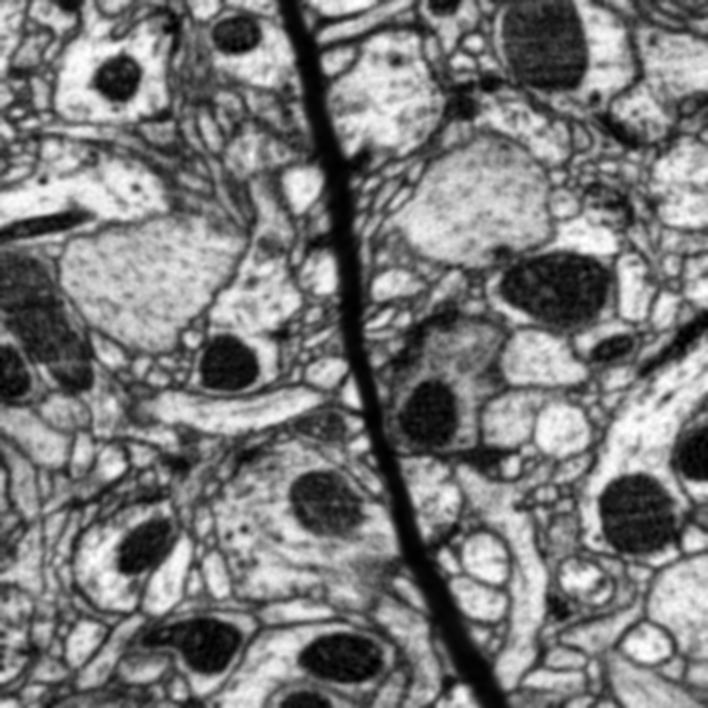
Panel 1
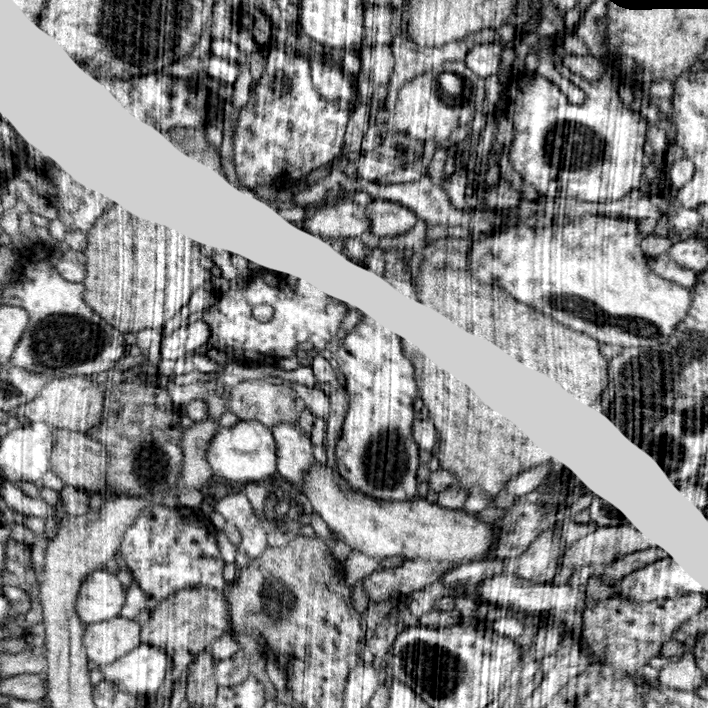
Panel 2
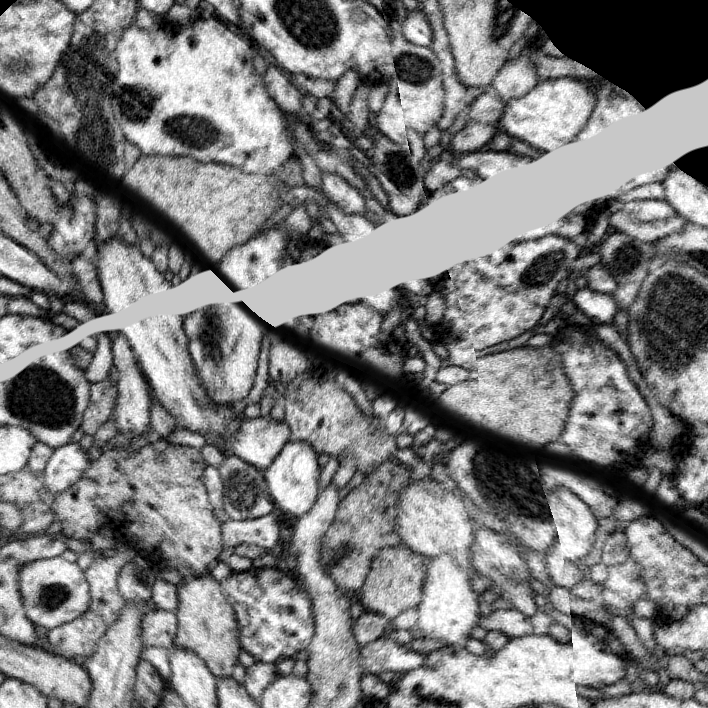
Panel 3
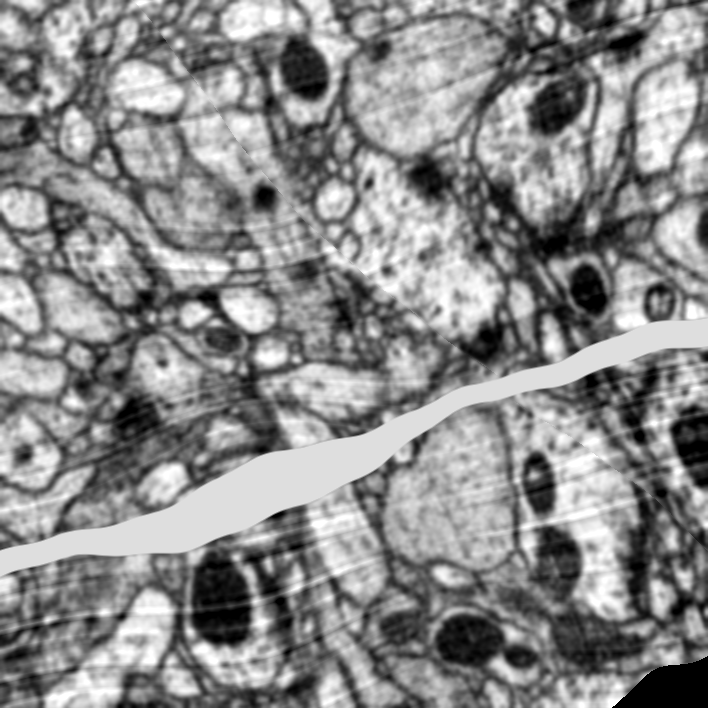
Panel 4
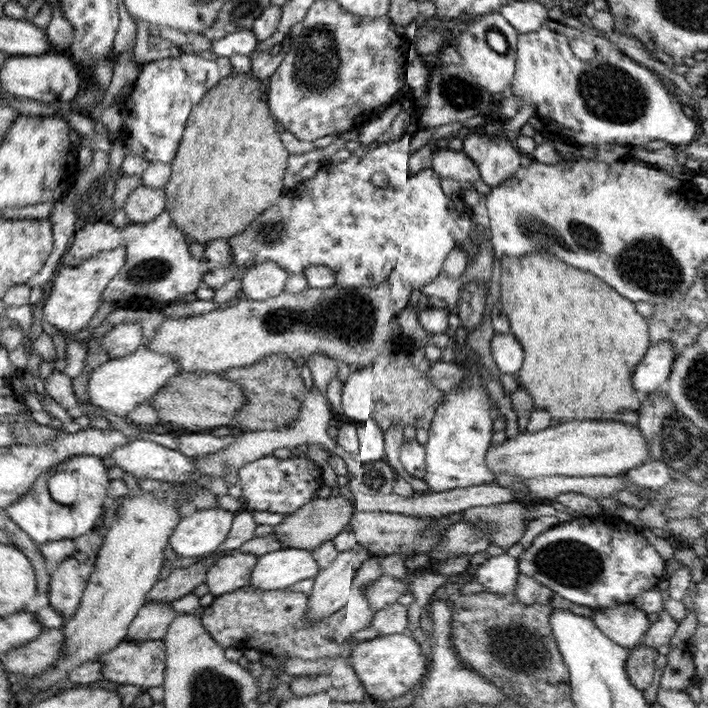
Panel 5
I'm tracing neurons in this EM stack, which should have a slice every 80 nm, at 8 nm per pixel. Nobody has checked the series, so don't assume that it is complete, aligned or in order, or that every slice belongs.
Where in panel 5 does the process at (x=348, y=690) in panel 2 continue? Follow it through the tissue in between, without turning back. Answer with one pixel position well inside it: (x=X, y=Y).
(x=497, y=576)

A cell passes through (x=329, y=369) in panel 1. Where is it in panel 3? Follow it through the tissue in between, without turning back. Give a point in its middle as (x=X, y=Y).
(x=261, y=444)

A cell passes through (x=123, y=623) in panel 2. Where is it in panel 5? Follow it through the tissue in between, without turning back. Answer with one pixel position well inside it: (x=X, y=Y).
(x=228, y=573)

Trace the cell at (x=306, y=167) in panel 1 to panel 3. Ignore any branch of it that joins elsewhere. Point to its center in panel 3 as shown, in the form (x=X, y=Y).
(x=349, y=200)

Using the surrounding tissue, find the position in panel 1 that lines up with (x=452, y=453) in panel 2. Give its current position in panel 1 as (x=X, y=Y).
(x=167, y=341)

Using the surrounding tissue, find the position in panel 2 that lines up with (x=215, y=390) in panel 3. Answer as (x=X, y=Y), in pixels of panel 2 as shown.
(x=353, y=491)

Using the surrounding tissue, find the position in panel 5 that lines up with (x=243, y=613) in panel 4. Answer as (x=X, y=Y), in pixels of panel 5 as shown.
(x=586, y=550)

